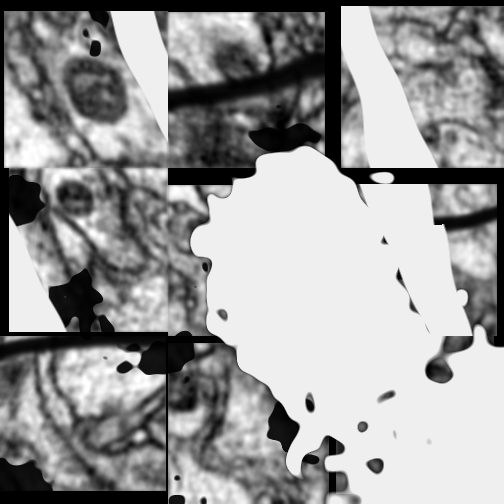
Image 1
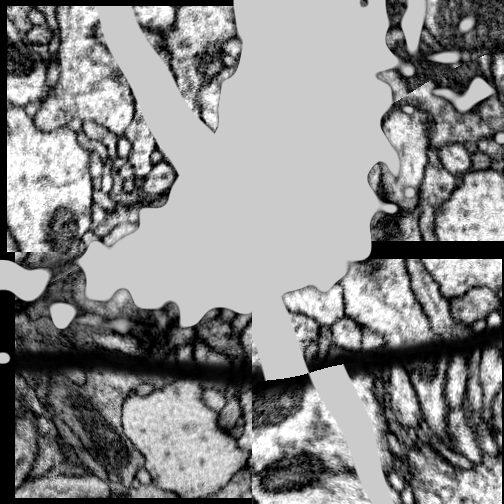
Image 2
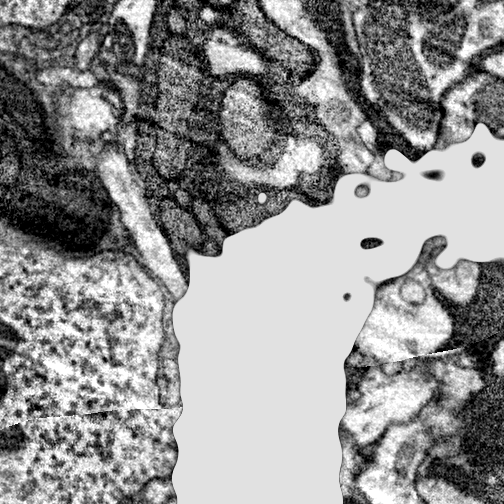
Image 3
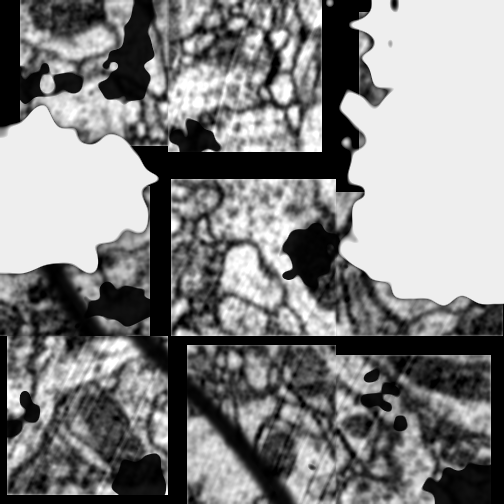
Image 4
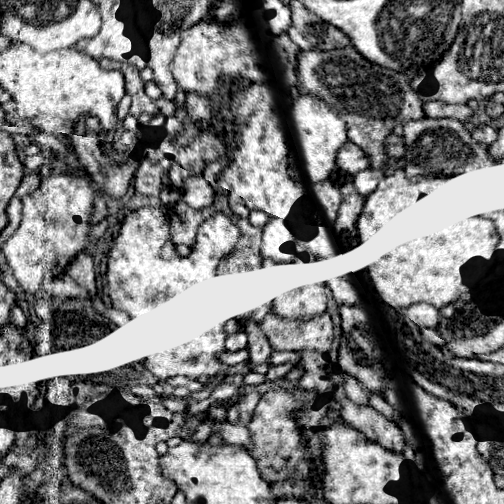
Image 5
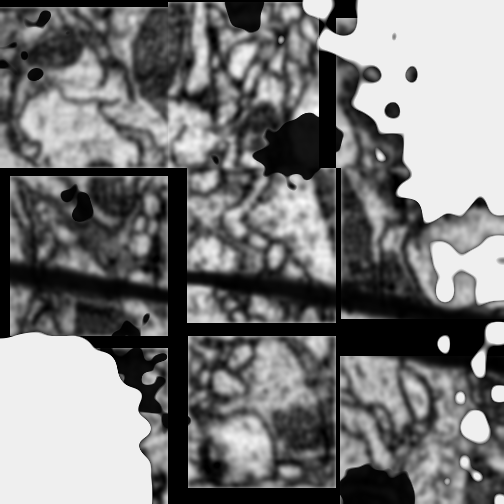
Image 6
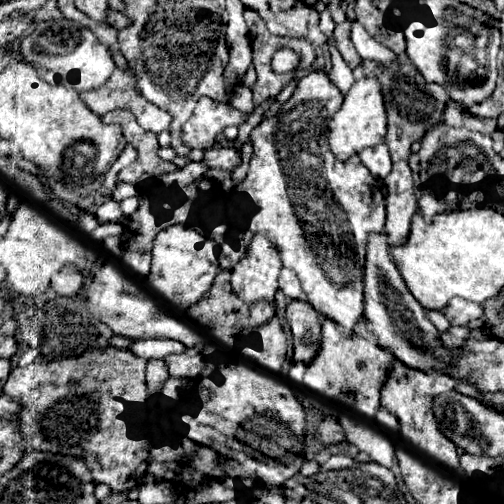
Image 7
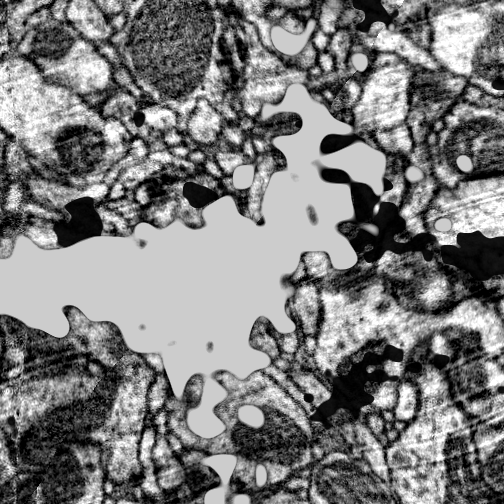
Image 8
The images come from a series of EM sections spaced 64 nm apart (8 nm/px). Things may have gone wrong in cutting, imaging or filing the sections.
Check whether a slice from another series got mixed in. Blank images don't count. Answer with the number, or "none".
3

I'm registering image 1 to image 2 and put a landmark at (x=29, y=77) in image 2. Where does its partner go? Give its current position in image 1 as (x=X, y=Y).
(x=196, y=412)

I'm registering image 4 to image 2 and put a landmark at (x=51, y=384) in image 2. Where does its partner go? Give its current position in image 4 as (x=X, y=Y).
(x=77, y=396)

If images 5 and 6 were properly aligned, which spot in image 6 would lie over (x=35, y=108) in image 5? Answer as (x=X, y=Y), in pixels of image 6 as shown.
(x=56, y=160)

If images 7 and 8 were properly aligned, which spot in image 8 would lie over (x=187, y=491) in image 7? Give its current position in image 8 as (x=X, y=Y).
(x=188, y=495)

